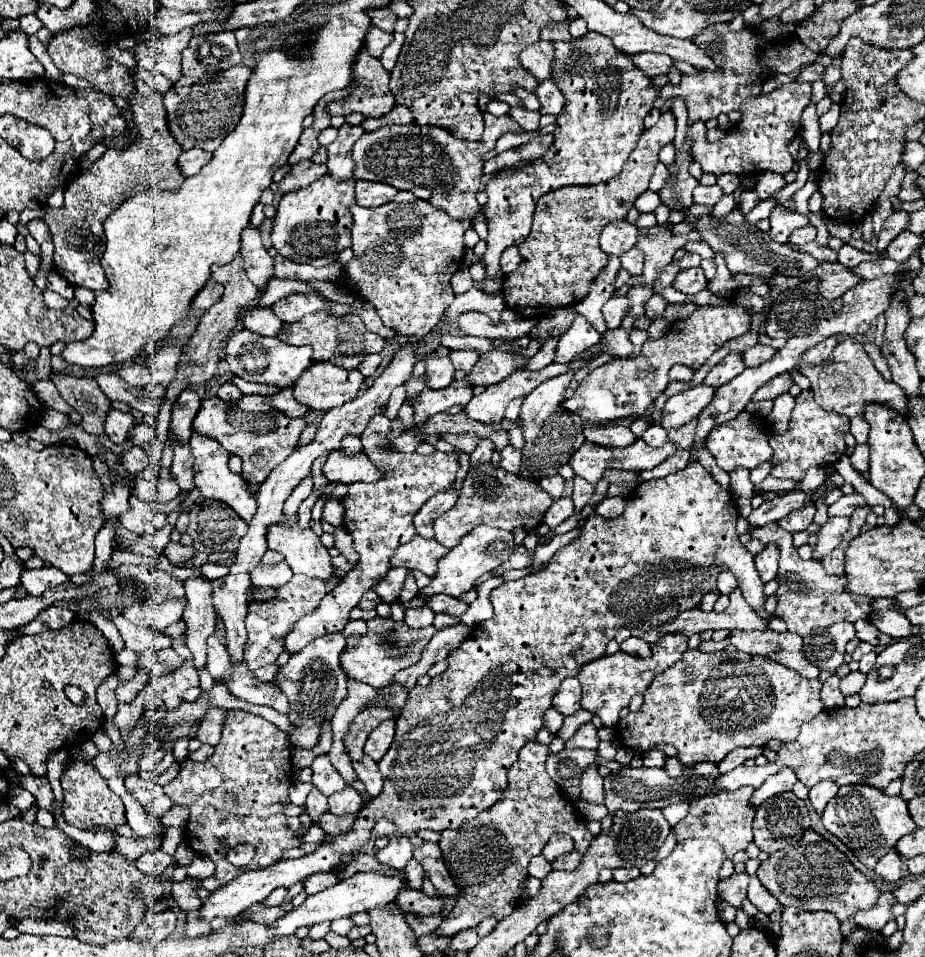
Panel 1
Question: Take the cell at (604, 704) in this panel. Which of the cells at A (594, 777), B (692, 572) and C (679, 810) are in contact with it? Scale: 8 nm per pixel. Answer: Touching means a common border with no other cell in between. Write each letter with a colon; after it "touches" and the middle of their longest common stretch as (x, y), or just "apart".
A: apart
B: touches (588, 662)
C: apart

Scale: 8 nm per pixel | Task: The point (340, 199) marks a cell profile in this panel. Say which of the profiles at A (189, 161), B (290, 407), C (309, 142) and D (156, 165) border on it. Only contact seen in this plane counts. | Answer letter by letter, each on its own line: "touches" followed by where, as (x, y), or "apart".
A: apart
B: apart
C: apart
D: apart

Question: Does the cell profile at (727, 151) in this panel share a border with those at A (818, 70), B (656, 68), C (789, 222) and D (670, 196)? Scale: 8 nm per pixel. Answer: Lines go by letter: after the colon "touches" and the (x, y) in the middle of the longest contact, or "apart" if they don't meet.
A: touches (803, 81)
B: apart
C: apart
D: touches (692, 147)

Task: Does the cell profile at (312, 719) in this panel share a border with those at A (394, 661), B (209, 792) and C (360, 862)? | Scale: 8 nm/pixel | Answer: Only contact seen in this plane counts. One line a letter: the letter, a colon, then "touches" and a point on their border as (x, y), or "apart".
A: touches (341, 667)
B: touches (288, 744)
C: apart

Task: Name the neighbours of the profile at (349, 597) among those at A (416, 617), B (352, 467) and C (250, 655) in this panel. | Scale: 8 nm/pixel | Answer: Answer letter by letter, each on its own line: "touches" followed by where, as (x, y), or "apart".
A: apart
B: touches (376, 467)
C: touches (308, 614)

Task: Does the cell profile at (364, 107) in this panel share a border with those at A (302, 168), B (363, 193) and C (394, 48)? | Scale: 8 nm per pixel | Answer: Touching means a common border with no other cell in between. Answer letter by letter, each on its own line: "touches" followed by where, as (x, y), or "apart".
A: apart
B: apart
C: touches (383, 67)

